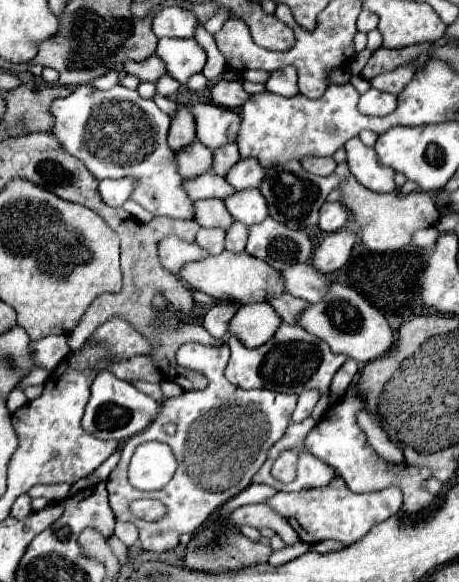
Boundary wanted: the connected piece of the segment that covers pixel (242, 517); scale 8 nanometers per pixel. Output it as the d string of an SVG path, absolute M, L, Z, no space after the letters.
M260 503L260 505L246 505L246 507L236 509L228 517L228 523L230 523L230 527L242 527L242 525L250 525L250 527L256 527L256 529L270 527L270 529L274 529L282 537L282 541L286 545L300 543L300 537L292 529L292 525L286 519L282 519L278 513L274 513L264 503Z

